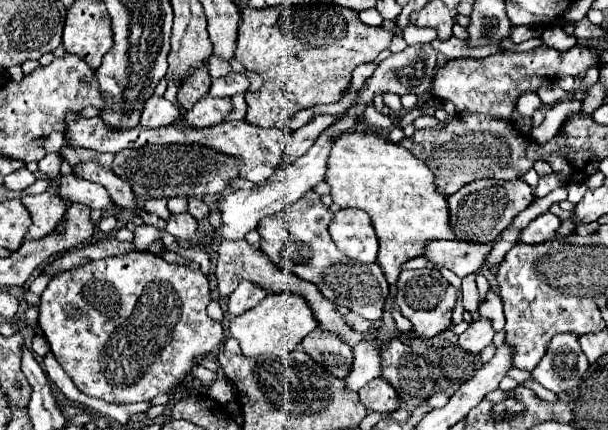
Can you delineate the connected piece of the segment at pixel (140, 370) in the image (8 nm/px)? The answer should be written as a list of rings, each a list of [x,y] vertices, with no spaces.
[[[133,251],[133,253],[123,253],[123,255],[113,255],[113,257],[89,261],[87,265],[81,265],[77,269],[57,273],[51,279],[45,293],[41,295],[39,325],[41,325],[45,337],[51,345],[51,351],[55,353],[55,357],[59,361],[59,365],[73,379],[73,383],[77,385],[79,391],[83,391],[89,397],[103,399],[107,403],[139,403],[139,401],[151,401],[153,397],[157,397],[161,393],[169,393],[171,387],[181,383],[191,373],[191,369],[197,367],[197,357],[207,357],[215,349],[219,351],[221,343],[225,341],[225,333],[223,333],[221,321],[213,321],[205,311],[209,301],[211,301],[211,289],[209,289],[209,281],[207,281],[203,271],[191,271],[189,267],[183,267],[183,265],[169,265],[159,255]]]

